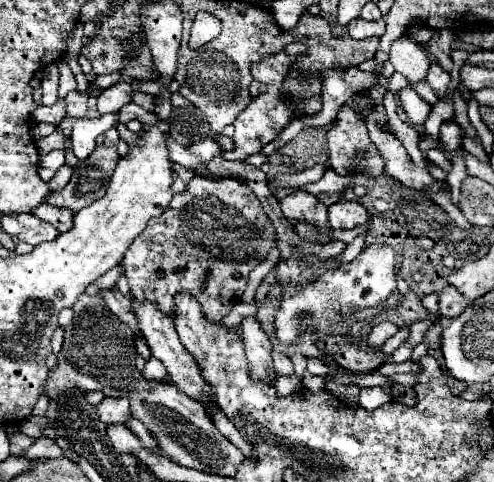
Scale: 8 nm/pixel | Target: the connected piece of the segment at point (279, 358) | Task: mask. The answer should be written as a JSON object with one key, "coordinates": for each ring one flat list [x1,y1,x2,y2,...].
{"coordinates":[[275,349,272,351,272,356,274,368,280,376,290,376,294,373,293,364,287,356]]}

